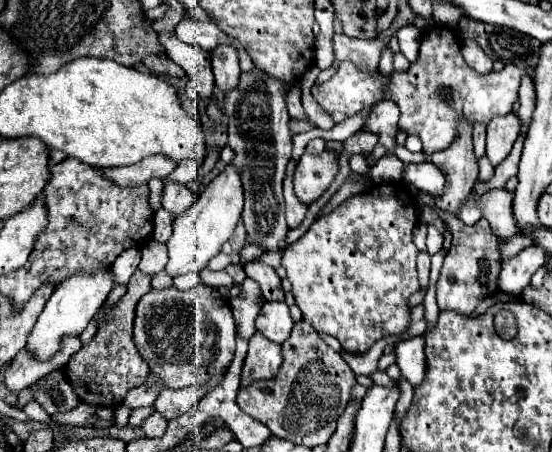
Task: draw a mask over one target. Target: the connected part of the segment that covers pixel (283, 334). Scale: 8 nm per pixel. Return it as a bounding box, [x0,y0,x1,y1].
[256,301,294,343]

